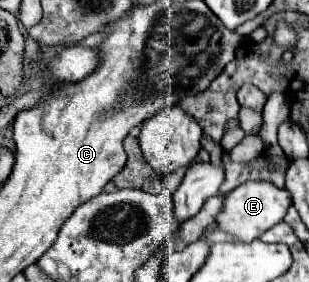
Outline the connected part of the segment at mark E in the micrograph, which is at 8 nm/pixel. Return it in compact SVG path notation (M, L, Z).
M247 181L225 195L223 207L215 215L215 227L233 235L241 243L249 243L257 239L261 233L265 233L265 229L269 229L271 225L283 221L289 205L291 197L289 193L285 193L285 189L277 189L275 185L265 181Z

